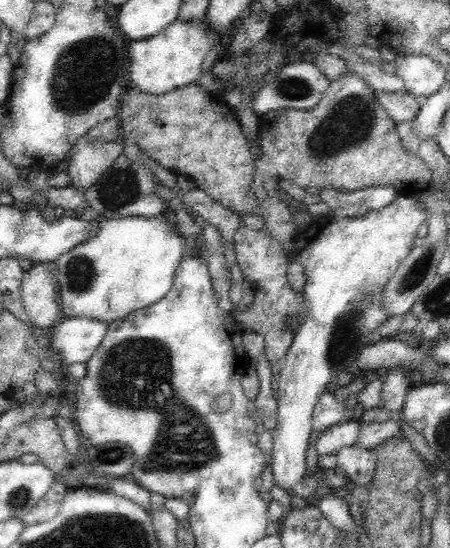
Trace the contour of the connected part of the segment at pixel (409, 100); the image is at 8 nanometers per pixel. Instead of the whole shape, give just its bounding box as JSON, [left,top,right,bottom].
[378,91,425,124]

